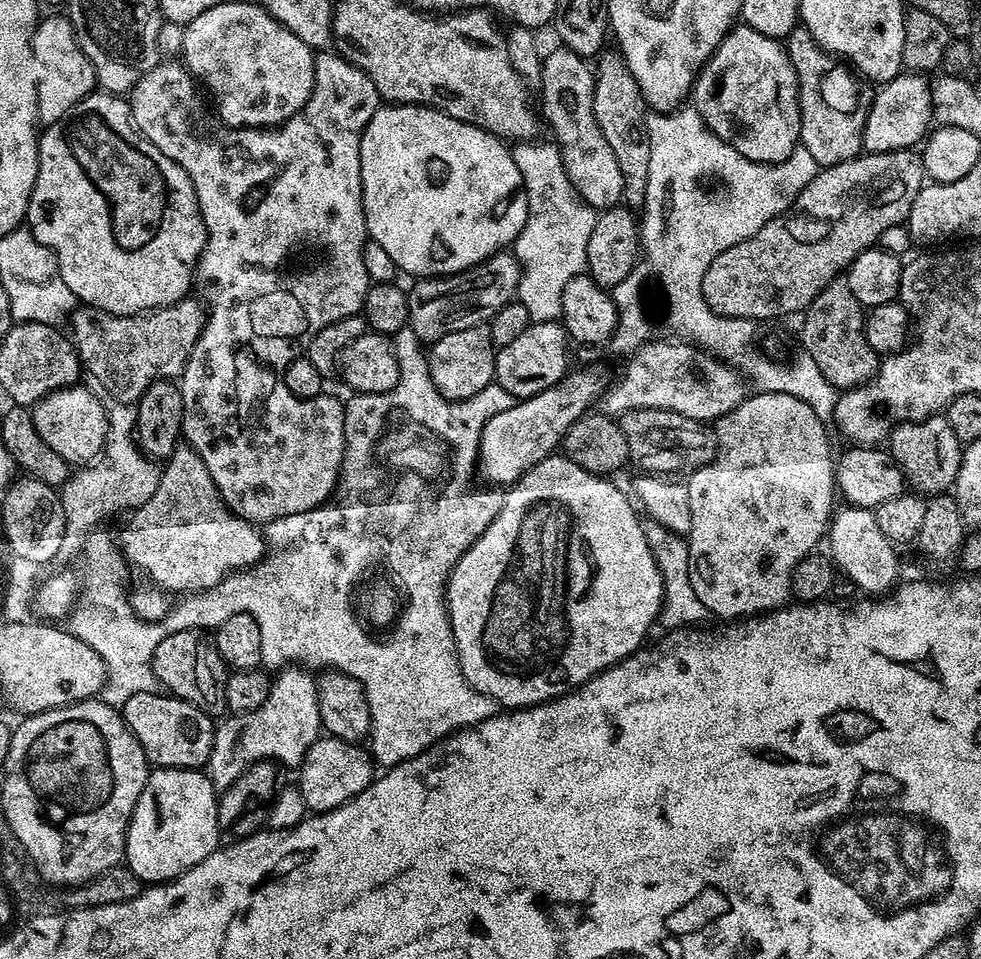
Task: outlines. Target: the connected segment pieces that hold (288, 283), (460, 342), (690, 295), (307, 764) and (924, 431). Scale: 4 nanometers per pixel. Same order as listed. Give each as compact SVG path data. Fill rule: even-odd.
M320 50L315 53L316 61L314 62L314 90L310 94L310 98L306 102L306 106L302 106L302 110L298 110L298 114L294 114L284 124L278 124L274 128L229 128L227 124L220 123L219 119L204 105L205 97L199 96L196 93L198 89L197 81L194 79L191 72L184 67L183 63L165 59L163 62L154 66L154 70L150 70L141 78L138 83L134 85L130 93L130 107L132 110L132 121L136 124L136 129L142 133L143 136L150 141L154 146L158 146L158 150L162 150L162 154L166 154L166 158L170 158L178 166L182 166L182 170L186 170L186 174L190 178L190 182L194 186L194 194L198 198L198 206L200 213L204 219L206 226L206 234L208 235L208 244L204 248L204 253L200 256L200 261L196 263L196 274L194 277L195 287L198 289L204 288L204 296L202 295L203 303L206 305L206 319L204 321L204 329L198 338L198 342L194 346L194 350L190 354L190 358L184 367L184 373L178 378L180 386L180 393L182 394L182 402L184 403L184 430L182 433L183 439L191 444L192 449L195 450L202 458L202 462L206 462L206 470L210 470L210 478L214 478L214 486L218 486L220 496L224 503L236 513L237 516L242 516L246 520L253 522L267 522L270 520L277 520L283 516L290 516L298 514L299 512L309 512L320 505L329 503L333 499L334 493L340 482L340 467L344 465L344 429L346 421L344 421L344 408L329 394L321 394L315 396L313 400L299 400L294 398L294 394L290 394L290 390L286 390L284 385L284 371L286 366L292 360L301 359L302 353L307 349L309 342L314 338L314 334L318 334L318 330L322 330L326 324L330 322L338 322L342 318L359 313L364 307L364 299L368 294L370 281L366 274L366 266L362 266L362 250L364 249L364 242L368 236L368 228L364 224L364 199L362 198L362 166L360 165L360 143L362 142L362 134L364 127L370 122L370 118L375 114L376 109L381 107L382 97L378 94L378 90L374 86L374 82L370 82L370 78L362 70L358 70L358 66L354 66L347 58L340 55L335 50Z
M487 324L470 326L466 330L454 330L454 334L446 334L442 338L431 341L426 352L430 378L434 386L448 400L471 398L485 389L488 384L493 383L496 375L497 351L496 345L490 338Z
M681 106L671 112L653 112L649 111L645 115L644 121L646 122L646 138L650 140L650 170L649 181L646 185L646 196L644 207L640 214L640 238L642 262L656 274L666 296L668 302L668 310L670 312L670 318L674 322L680 322L682 329L686 330L692 328L696 330L696 337L694 337L695 343L706 350L712 349L716 345L716 328L718 328L718 315L716 315L711 308L709 308L704 294L702 292L702 280L704 280L704 274L706 270L710 268L714 258L722 254L724 250L729 250L740 240L749 239L752 235L758 233L758 230L762 229L762 226L766 226L768 222L774 219L776 216L783 215L789 208L791 208L793 200L799 195L800 191L816 176L818 171L818 165L814 162L814 158L810 155L810 150L806 150L802 146L798 146L790 153L787 160L783 160L780 164L759 164L754 162L750 158L746 158L742 154L738 154L738 150L734 150L734 146L730 146L722 138L718 138L718 134L714 134L704 124L704 120L700 116L700 113L696 111L692 106ZM700 179L704 180L721 180L722 183L728 187L728 200L724 200L719 204L716 200L708 200L708 196L704 192L700 192Z
M325 735L310 746L304 755L304 762L299 769L298 787L306 802L309 813L328 812L352 800L363 788L368 787L374 779L374 761L367 751L360 749L359 743L351 744L345 740L335 740Z
M943 415L927 416L925 420L916 420L913 424L898 425L890 437L890 451L896 465L904 471L905 481L917 493L931 498L947 493L955 485L962 445Z

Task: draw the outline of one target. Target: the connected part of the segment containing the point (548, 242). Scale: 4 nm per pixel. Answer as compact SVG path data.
M516 142L510 151L514 158L514 166L518 166L521 185L526 190L528 217L526 226L518 234L514 245L516 261L520 263L519 303L530 310L530 318L540 316L537 322L555 320L559 317L562 306L562 290L575 276L587 273L586 242L590 242L590 230L594 230L594 222L598 215L597 209L585 204L584 200L574 190L570 178L566 174L566 166L562 162L562 154L555 143L540 144L541 142Z

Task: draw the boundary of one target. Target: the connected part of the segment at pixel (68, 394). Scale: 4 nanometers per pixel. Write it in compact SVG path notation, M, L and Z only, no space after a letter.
M80 387L60 388L43 397L31 409L38 434L42 434L45 442L70 466L87 466L93 463L103 453L110 435L103 402L90 389Z

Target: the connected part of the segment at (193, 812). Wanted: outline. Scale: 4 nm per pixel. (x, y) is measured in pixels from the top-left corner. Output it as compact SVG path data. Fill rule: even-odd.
M156 768L149 771L146 786L128 823L128 841L124 843L126 867L145 885L155 886L175 880L186 870L198 866L198 862L205 860L222 844L217 799L218 790L203 771L190 768Z

